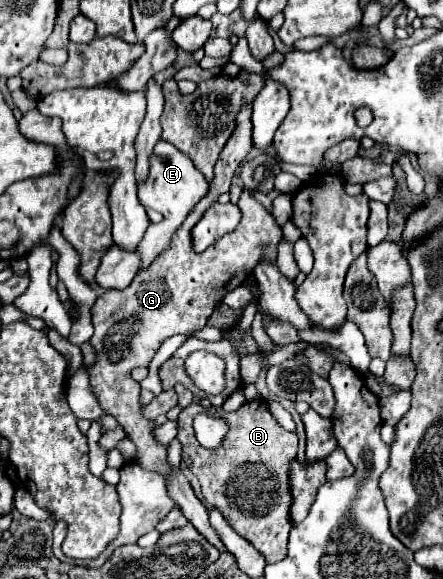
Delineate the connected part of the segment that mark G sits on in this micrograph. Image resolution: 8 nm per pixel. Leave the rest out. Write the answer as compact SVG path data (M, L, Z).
M243 104L235 118L235 130L215 164L215 178L211 180L211 192L195 206L195 212L187 216L179 232L175 232L171 246L153 260L147 272L139 272L139 276L135 276L133 282L123 292L105 292L97 298L97 302L93 304L95 334L89 340L97 350L97 364L93 368L87 368L87 372L91 374L93 392L101 408L123 426L129 440L137 446L135 462L139 462L139 466L145 470L159 472L165 476L167 492L171 500L181 508L183 516L221 552L225 550L225 546L209 524L207 508L193 494L193 488L185 478L185 474L169 466L167 448L161 442L157 442L153 436L155 422L147 420L141 412L141 402L139 402L141 388L135 380L131 380L131 370L135 366L149 364L155 352L159 350L159 346L167 338L175 334L191 334L193 330L201 330L207 324L215 306L221 302L223 294L227 290L235 290L237 286L243 284L245 278L251 276L251 268L255 268L255 260L259 260L259 256L271 256L271 260L277 258L277 242L281 238L281 226L275 222L273 214L265 210L263 204L256 201L248 190L242 192L237 203L242 213L241 224L237 226L237 230L223 236L201 254L191 250L193 224L197 224L201 214L213 202L217 202L217 196L221 196L223 192L229 192L231 178L235 176L237 168L247 158L247 154L251 152L253 148L251 130L253 130L251 104Z

